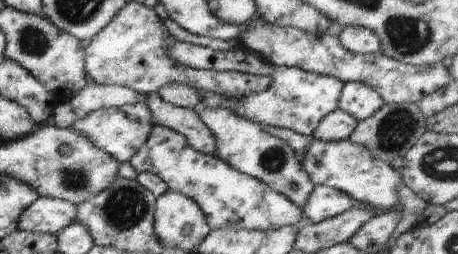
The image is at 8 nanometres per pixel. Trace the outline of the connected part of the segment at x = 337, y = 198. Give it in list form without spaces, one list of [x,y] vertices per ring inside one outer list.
[[[315,185],[303,206],[302,215],[305,221],[317,223],[342,214],[355,204],[353,198],[349,198],[345,192],[325,185]]]

